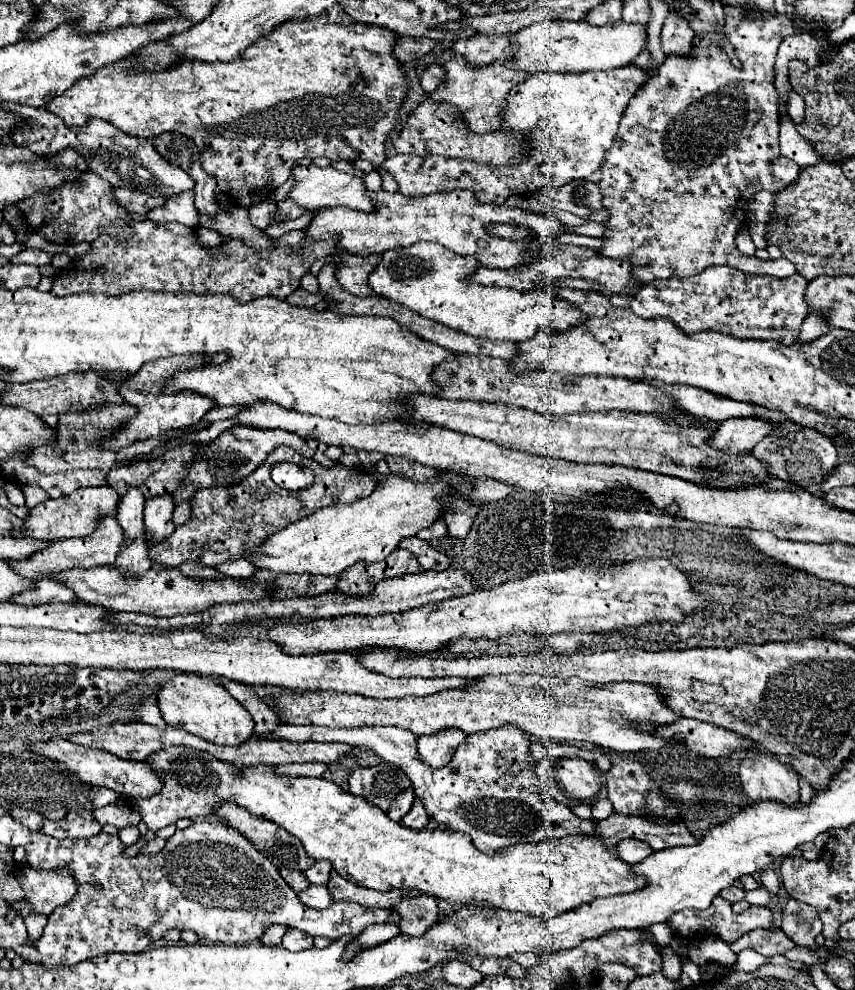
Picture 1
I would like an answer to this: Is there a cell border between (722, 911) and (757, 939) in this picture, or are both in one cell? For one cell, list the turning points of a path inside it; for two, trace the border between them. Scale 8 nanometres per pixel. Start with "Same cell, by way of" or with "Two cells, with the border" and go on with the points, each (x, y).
Two cells, with the border (731, 944), (732, 942), (734, 942), (734, 940), (741, 938), (744, 934), (747, 934), (752, 930), (757, 930), (758, 928), (768, 929), (773, 927)

